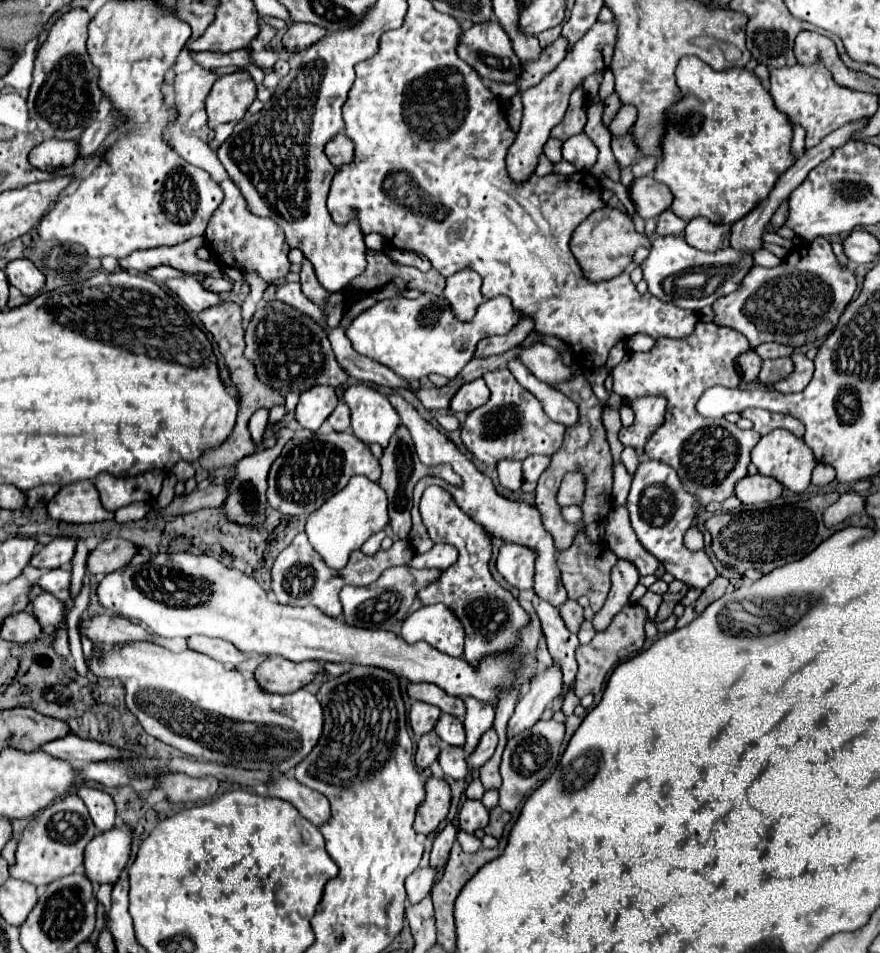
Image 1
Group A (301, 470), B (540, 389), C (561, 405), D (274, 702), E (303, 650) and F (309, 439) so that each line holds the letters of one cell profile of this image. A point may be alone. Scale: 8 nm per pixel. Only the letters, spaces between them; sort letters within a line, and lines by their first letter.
A F
B C
D
E

